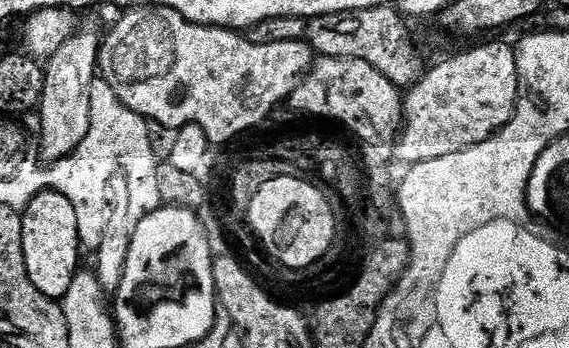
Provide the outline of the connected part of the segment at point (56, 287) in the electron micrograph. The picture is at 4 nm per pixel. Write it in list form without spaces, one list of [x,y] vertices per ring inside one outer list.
[[[42,190],[28,204],[21,216],[24,264],[28,268],[28,276],[32,284],[36,284],[40,292],[44,292],[44,296],[60,300],[68,292],[75,274],[80,269],[76,210],[72,208],[72,201],[60,192]]]

